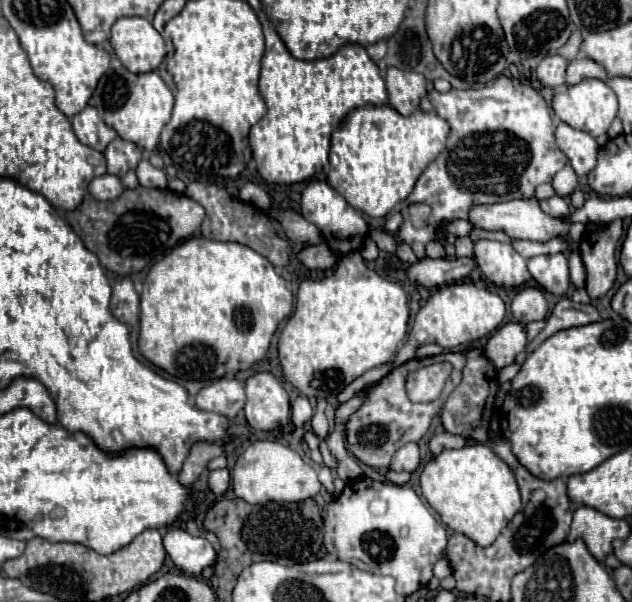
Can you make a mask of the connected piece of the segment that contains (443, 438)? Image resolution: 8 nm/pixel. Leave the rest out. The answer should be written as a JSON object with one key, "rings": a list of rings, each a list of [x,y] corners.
{"rings":[[[440,432],[430,438],[432,454],[440,454],[446,448],[462,448],[462,446],[464,446],[464,438],[458,438],[456,434],[450,434],[450,432]]]}

